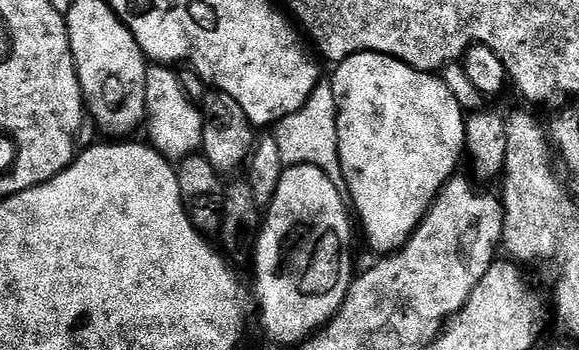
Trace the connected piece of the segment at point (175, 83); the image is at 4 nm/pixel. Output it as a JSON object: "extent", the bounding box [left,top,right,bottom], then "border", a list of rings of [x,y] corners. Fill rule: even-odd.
{"extent":[145,63,204,163],"border":[[[158,63],[152,64],[145,79],[145,103],[147,115],[145,130],[151,138],[149,144],[172,163],[200,152],[203,143],[204,114],[200,106],[192,102],[181,87],[181,79],[174,68]]]}

